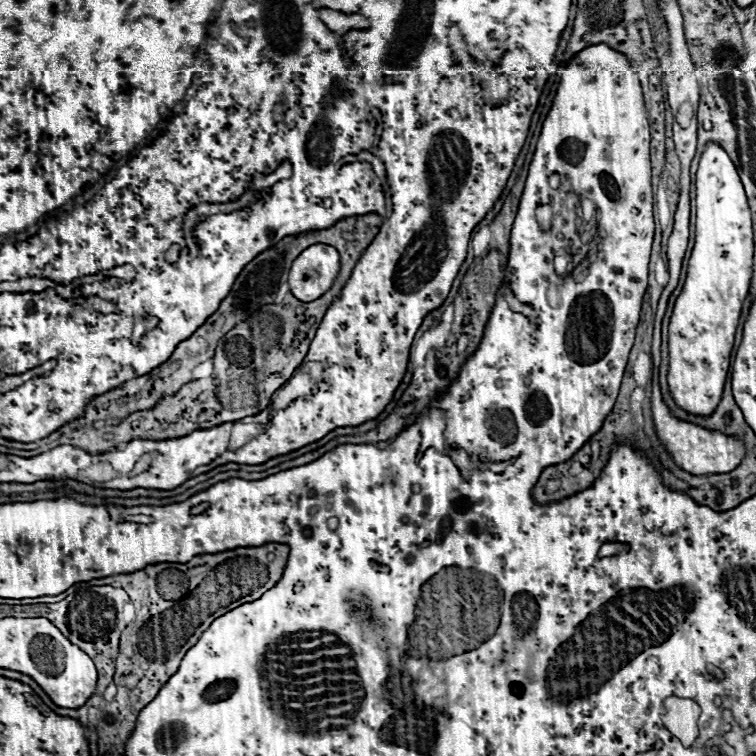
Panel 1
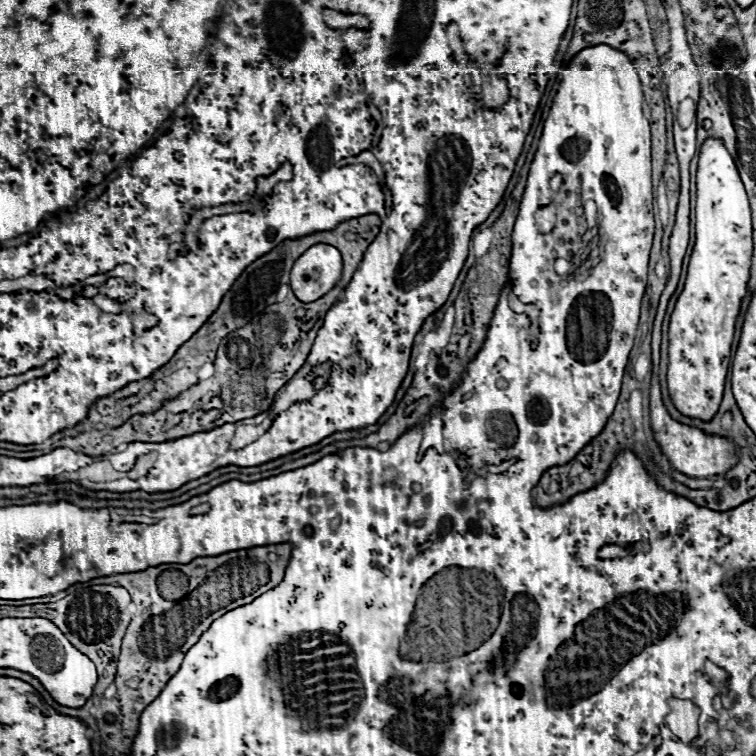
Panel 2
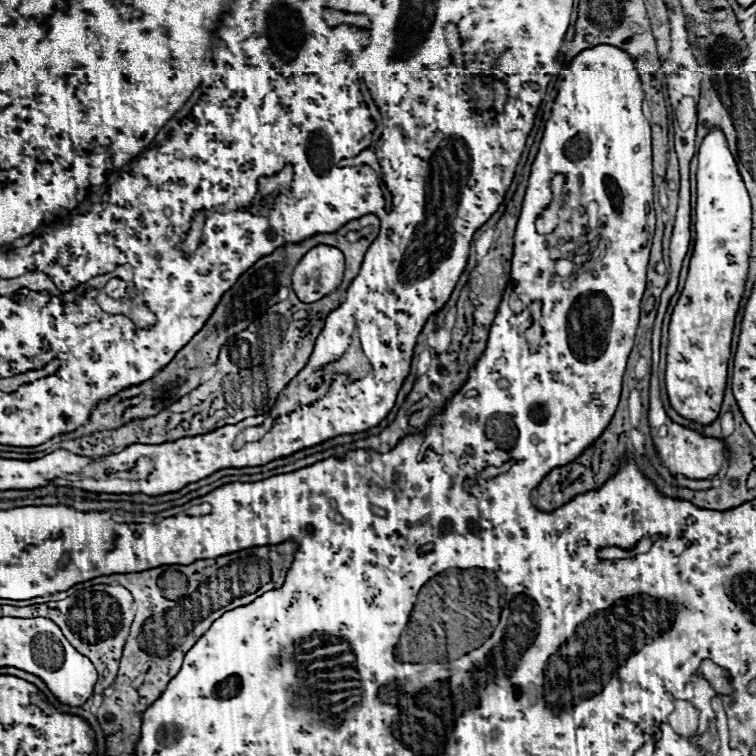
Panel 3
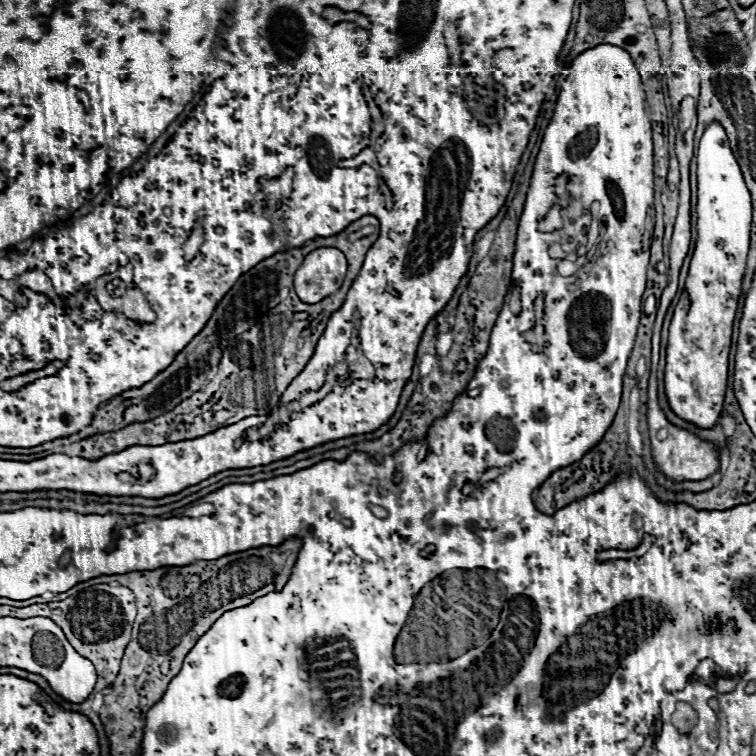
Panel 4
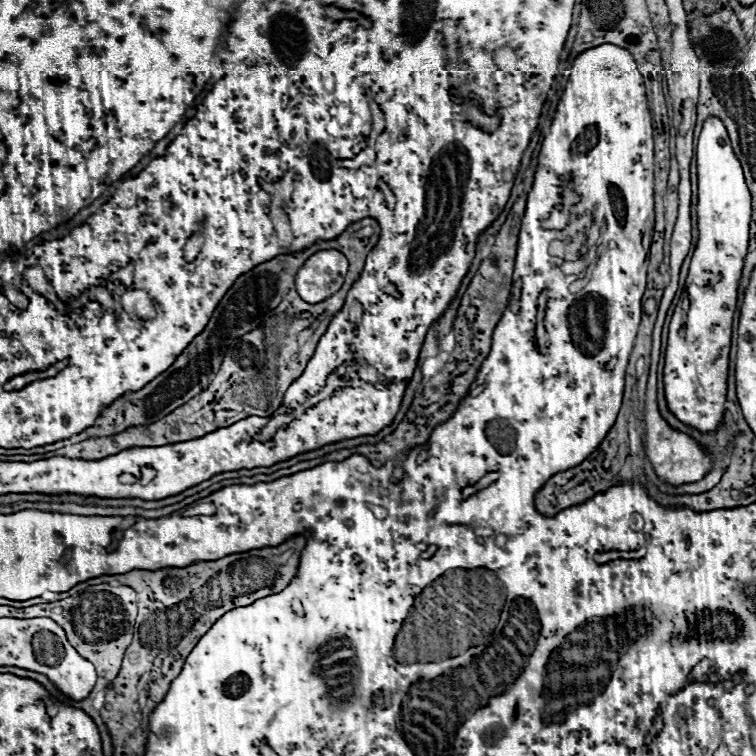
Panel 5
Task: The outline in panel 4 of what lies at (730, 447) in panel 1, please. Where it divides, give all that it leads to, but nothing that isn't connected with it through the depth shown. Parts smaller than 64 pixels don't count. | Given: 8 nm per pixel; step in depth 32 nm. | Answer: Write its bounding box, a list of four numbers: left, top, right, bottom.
[646,378,718,482]

